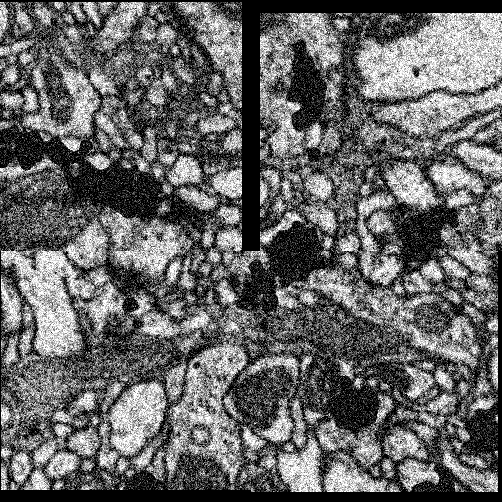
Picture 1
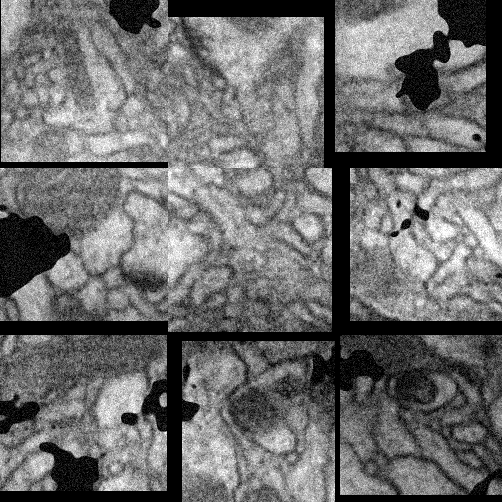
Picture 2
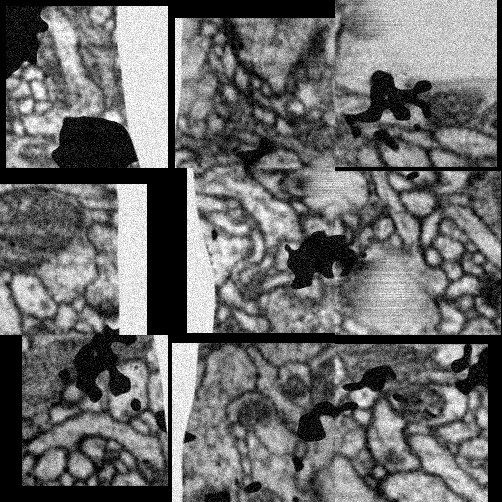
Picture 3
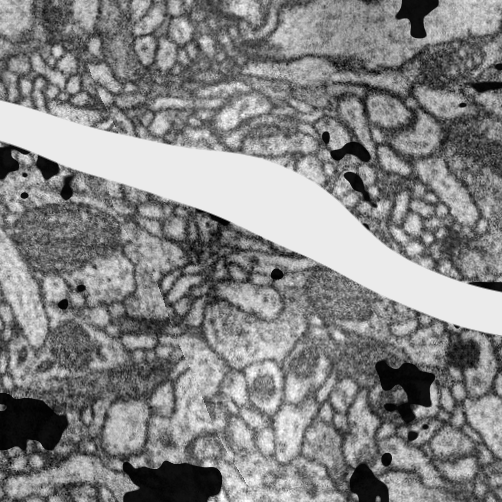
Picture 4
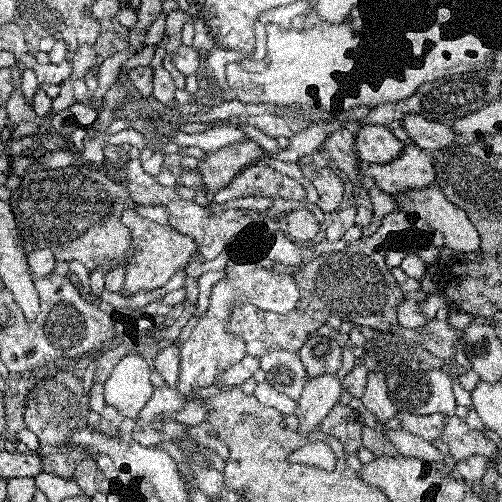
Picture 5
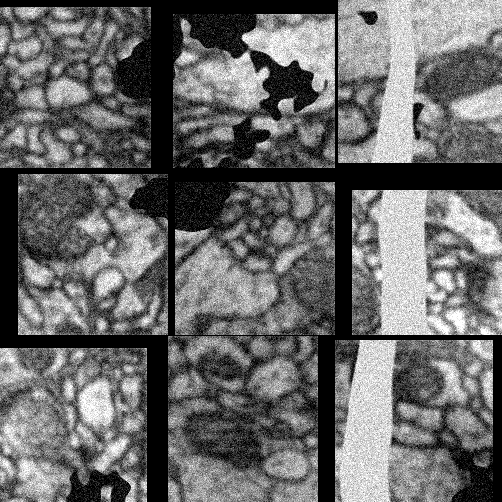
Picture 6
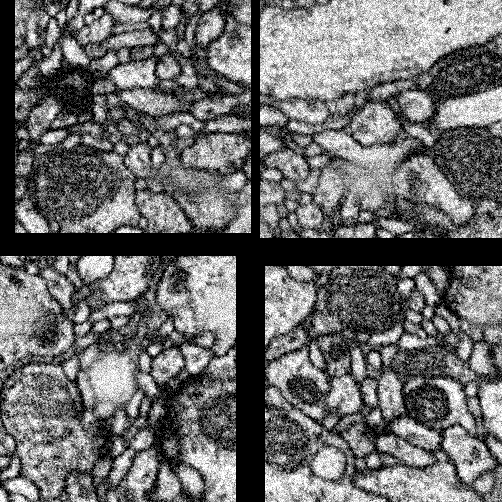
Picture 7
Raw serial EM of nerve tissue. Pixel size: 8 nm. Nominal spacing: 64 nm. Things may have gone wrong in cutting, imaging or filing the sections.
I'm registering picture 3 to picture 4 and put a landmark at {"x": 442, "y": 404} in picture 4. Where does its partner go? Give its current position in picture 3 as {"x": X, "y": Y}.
{"x": 470, "y": 408}

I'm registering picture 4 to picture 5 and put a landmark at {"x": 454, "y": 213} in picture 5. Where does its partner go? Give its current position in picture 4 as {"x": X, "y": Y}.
{"x": 453, "y": 182}

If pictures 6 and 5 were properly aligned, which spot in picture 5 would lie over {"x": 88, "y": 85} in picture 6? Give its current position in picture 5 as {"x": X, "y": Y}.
{"x": 144, "y": 89}

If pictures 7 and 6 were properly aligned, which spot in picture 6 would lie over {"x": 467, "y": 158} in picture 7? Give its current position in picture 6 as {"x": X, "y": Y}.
{"x": 467, "y": 153}

